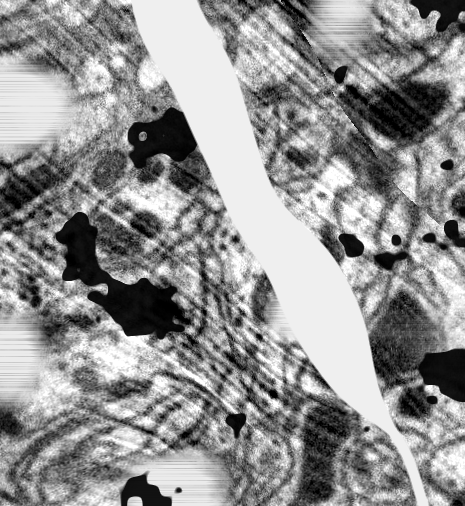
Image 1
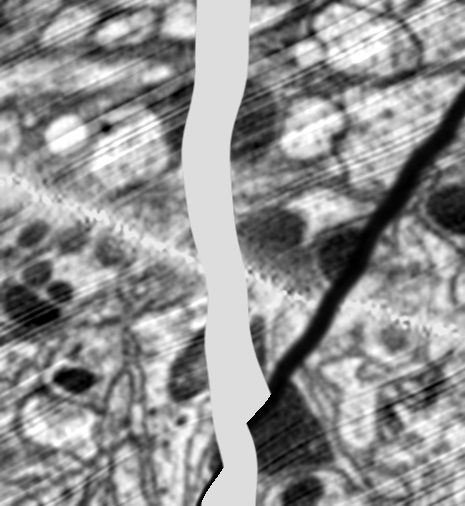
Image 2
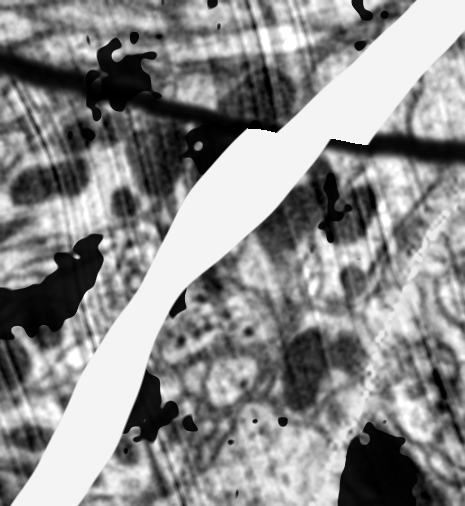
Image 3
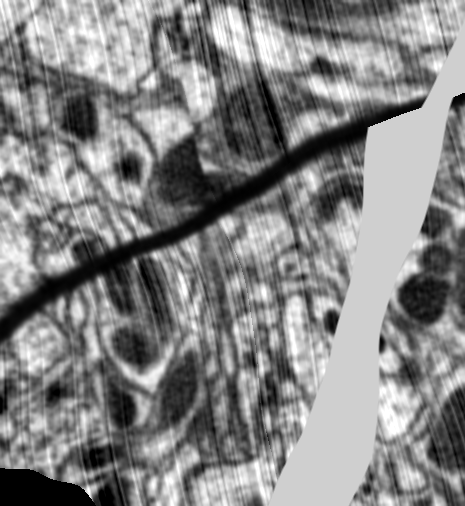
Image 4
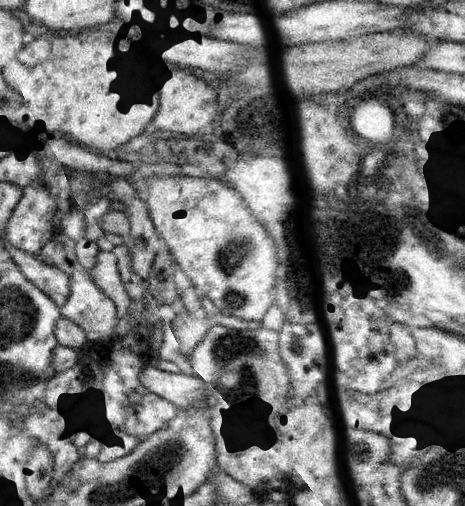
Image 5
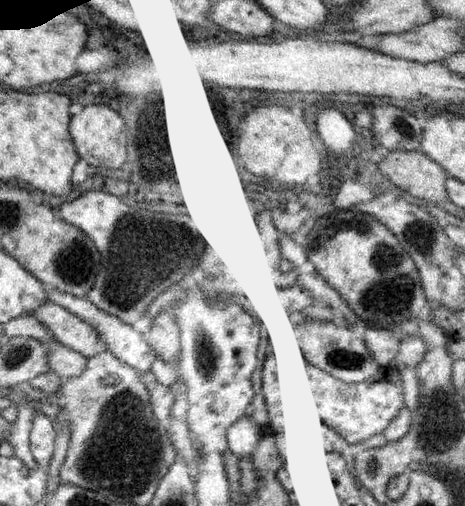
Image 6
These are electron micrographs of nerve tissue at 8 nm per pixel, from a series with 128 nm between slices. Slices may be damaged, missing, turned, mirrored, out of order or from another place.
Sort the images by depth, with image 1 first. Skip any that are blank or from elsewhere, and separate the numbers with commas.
1, 2, 6, 4, 3, 5

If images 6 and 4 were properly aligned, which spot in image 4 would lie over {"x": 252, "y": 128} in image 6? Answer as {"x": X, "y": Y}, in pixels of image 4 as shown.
{"x": 299, "y": 118}

